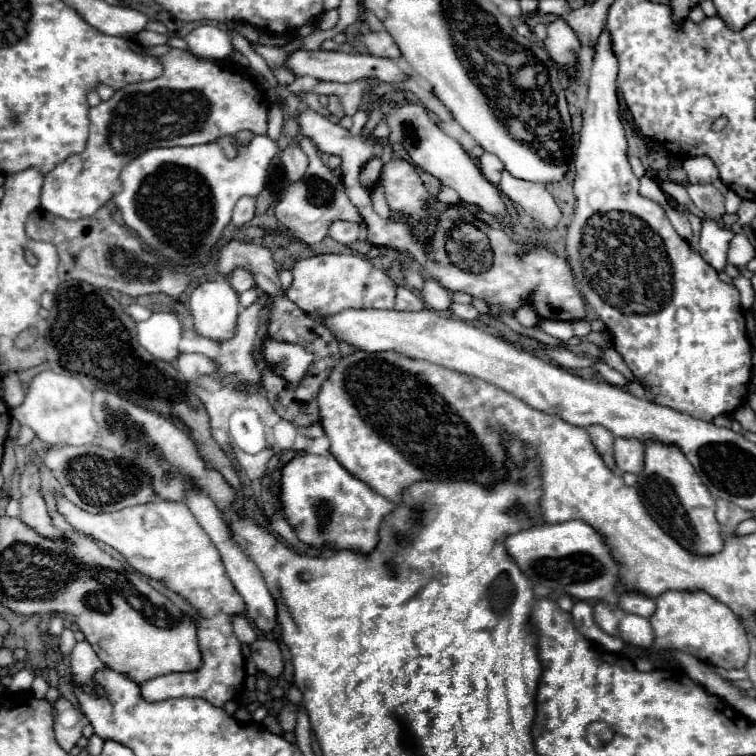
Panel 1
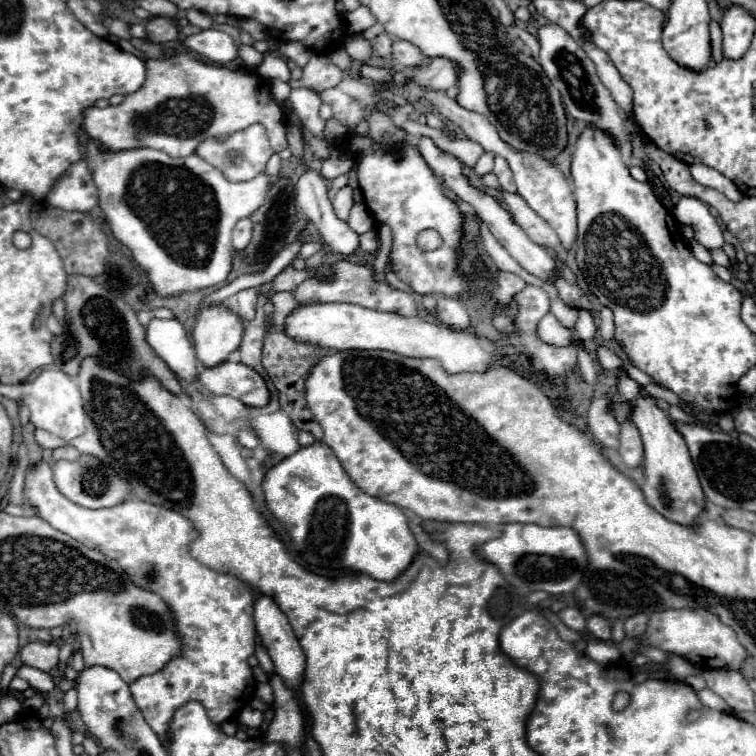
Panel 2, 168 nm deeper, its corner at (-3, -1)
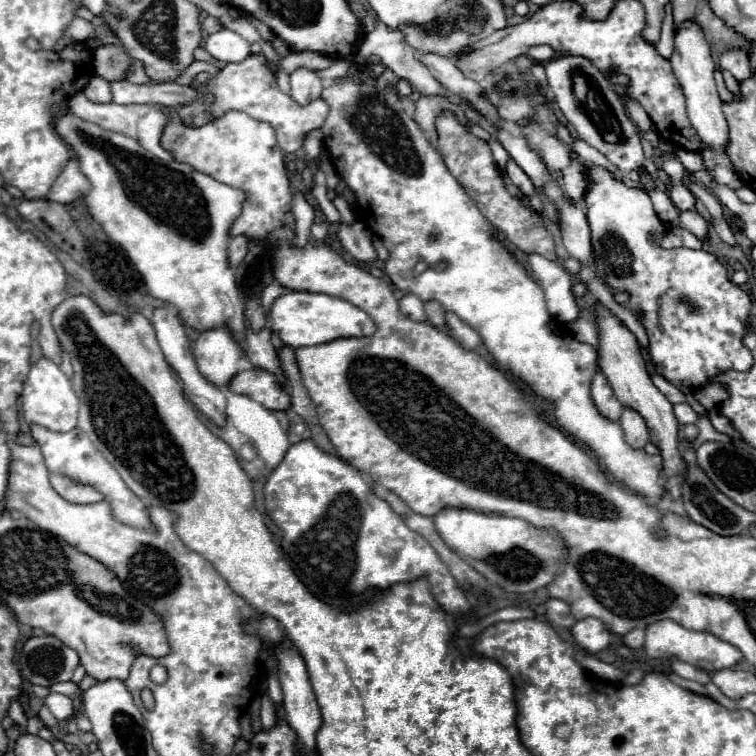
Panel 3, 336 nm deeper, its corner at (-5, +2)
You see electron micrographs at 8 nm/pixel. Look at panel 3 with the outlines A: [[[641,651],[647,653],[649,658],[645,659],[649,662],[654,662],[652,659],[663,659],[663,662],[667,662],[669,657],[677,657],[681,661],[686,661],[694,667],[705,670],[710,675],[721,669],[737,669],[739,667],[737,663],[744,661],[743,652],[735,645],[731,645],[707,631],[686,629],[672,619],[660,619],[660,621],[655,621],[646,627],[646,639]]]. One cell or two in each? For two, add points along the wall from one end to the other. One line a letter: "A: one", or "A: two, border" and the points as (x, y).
A: one

